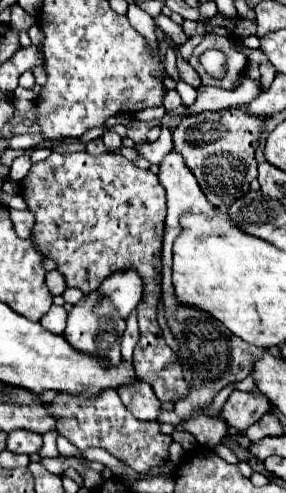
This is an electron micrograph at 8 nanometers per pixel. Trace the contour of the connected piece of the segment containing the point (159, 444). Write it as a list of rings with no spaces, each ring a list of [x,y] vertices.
[[[103,389],[95,399],[59,393],[51,403],[51,415],[57,419],[59,435],[67,435],[81,453],[87,447],[103,447],[139,473],[147,473],[151,467],[163,465],[169,459],[169,445],[173,443],[171,435],[161,433],[159,421],[135,419],[121,403],[115,389]]]

